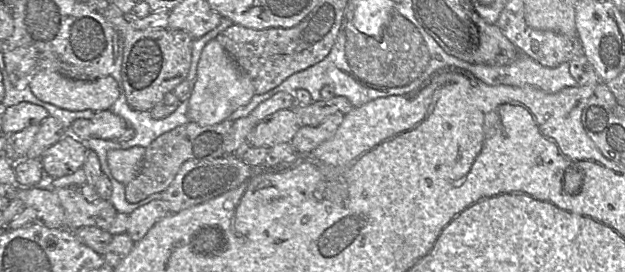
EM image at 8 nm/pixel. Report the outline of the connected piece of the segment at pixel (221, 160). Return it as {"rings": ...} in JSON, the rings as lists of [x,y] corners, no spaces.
{"rings":[[[222,156],[210,160],[191,159],[180,166],[168,188],[162,192],[162,200],[167,204],[168,214],[177,213],[238,187],[251,175],[252,167],[241,158]]]}

